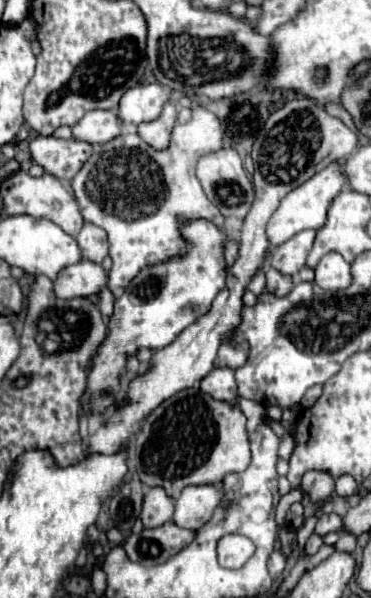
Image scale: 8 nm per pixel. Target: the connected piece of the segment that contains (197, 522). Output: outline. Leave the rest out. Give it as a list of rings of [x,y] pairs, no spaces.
[[[187,486],[175,500],[173,522],[179,528],[199,530],[221,502],[217,486]]]

